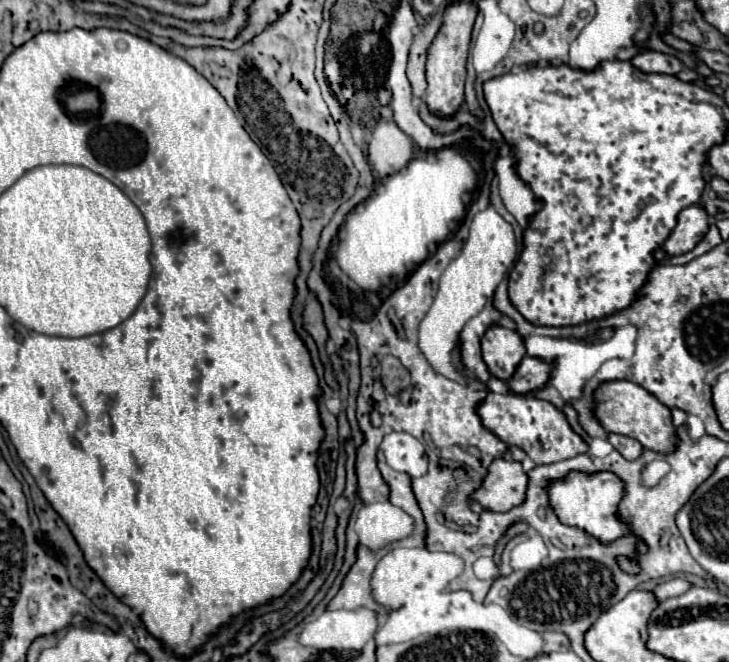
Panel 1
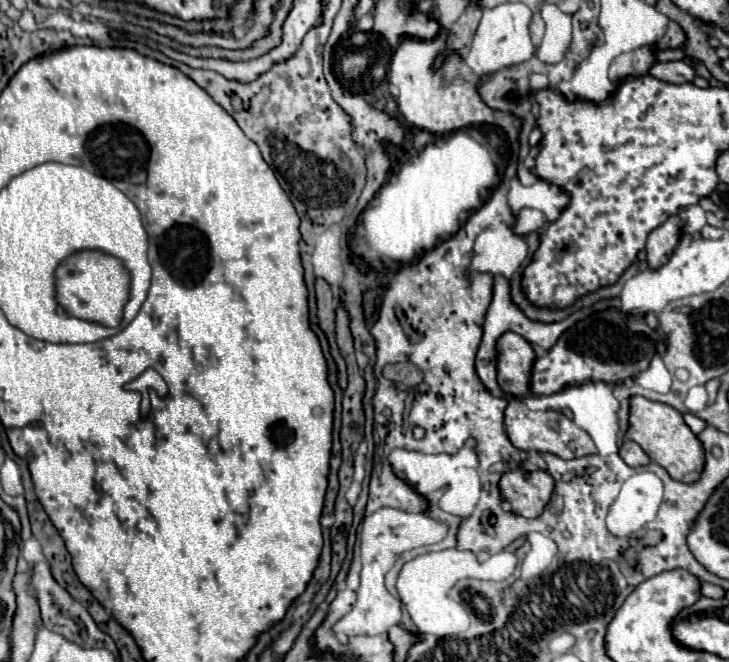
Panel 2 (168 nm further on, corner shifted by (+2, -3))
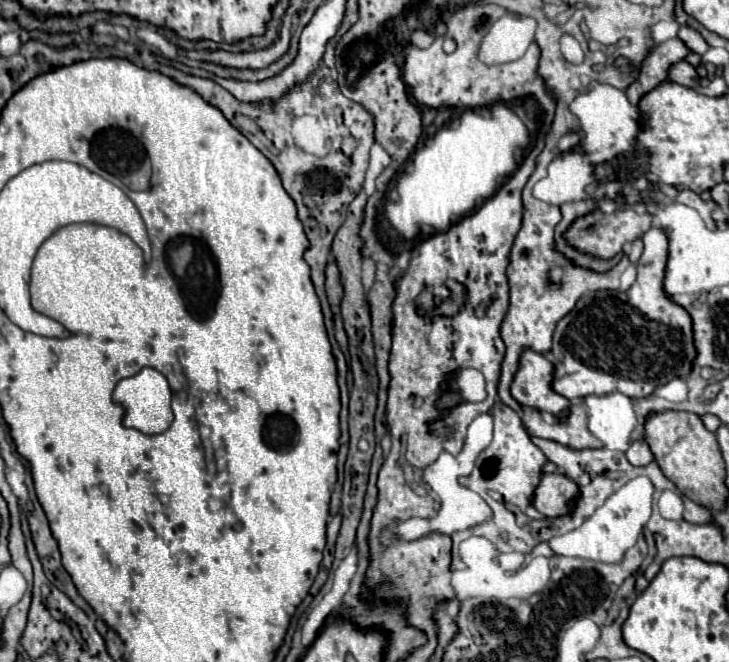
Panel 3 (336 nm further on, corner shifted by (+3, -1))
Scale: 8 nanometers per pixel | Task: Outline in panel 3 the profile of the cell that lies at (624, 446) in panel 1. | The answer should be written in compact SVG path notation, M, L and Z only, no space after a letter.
M636 440L630 444L630 448L626 450L626 458L630 464L634 466L646 466L654 460L652 452L650 452L650 446L644 442L644 440Z

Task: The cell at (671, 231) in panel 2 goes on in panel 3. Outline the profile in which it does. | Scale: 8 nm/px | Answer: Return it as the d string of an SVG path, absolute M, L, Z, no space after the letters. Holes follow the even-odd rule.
M650 228L644 236L644 252L638 262L638 278L628 292L594 292L584 294L572 312L568 312L556 326L552 356L554 356L554 378L552 388L556 394L574 400L588 394L610 394L622 392L632 398L650 396L654 388L670 378L686 378L690 364L696 356L692 342L692 320L688 312L664 296L662 280L668 256L668 238L662 228ZM642 314L646 320L638 320Z

